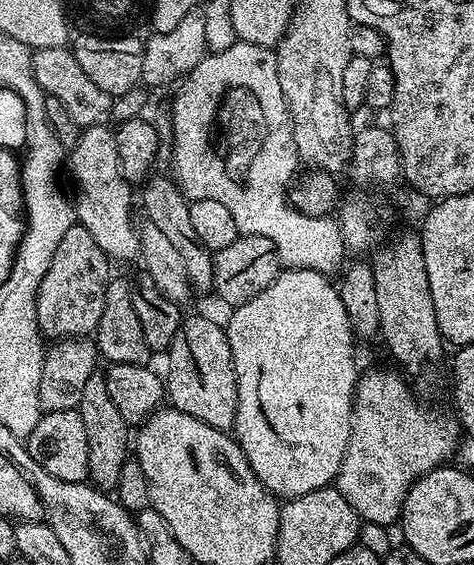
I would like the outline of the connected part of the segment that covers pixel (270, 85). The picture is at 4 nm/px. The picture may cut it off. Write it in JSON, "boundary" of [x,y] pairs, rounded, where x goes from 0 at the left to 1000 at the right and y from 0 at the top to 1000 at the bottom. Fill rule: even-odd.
{"boundary":[[[580,94],[572,99],[572,112],[538,112],[538,140],[397,140],[390,136],[371,159],[376,161],[361,189],[361,205],[357,205],[361,219],[357,251],[361,251],[361,281],[369,287],[365,310],[378,326],[380,338],[395,347],[397,354],[466,356],[466,363],[479,365],[483,377],[492,377],[492,391],[500,391],[506,416],[540,416],[542,419],[563,419],[568,427],[576,427],[584,455],[599,474],[618,480],[652,476],[692,490],[713,488],[719,480],[715,471],[724,465],[724,430],[728,432],[728,418],[717,396],[698,384],[673,386],[648,381],[624,368],[620,358],[610,350],[610,340],[618,331],[614,315],[620,313],[629,296],[635,296],[635,283],[624,251],[618,250],[614,202],[608,198],[608,186],[593,163],[591,136],[584,135]]]}

